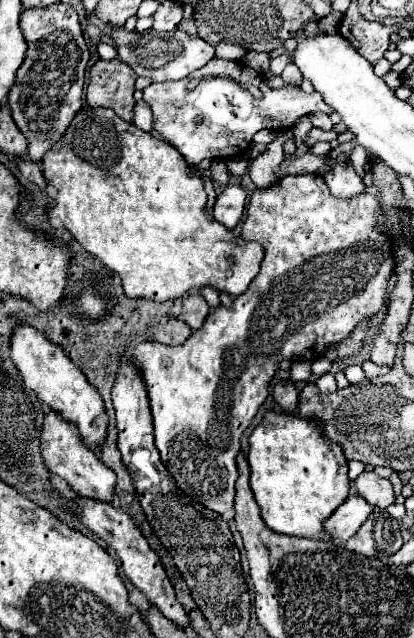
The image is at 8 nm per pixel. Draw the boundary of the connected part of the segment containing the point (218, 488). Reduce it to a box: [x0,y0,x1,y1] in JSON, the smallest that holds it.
[129,174,393,520]

